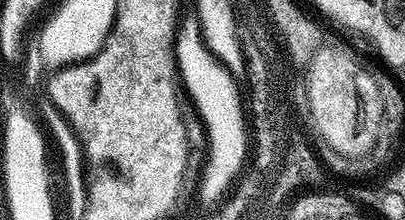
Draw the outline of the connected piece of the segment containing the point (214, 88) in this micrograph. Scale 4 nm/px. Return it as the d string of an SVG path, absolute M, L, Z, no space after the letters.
M184 18L175 32L175 65L182 90L191 94L191 99L203 118L203 127L207 130L207 164L203 167L203 176L197 182L197 189L203 192L203 199L219 200L222 199L220 191L242 158L243 129L233 80L227 79L219 63L215 63L215 59L211 59L211 55L203 51L203 43L199 43L199 34L203 32L200 20L192 18Z

